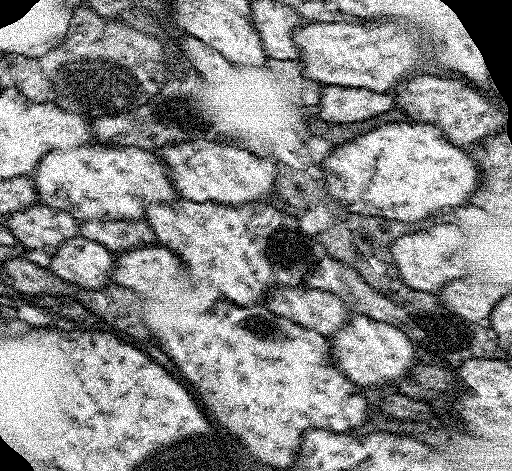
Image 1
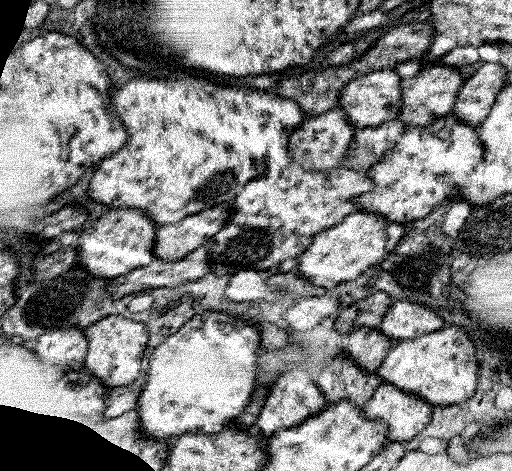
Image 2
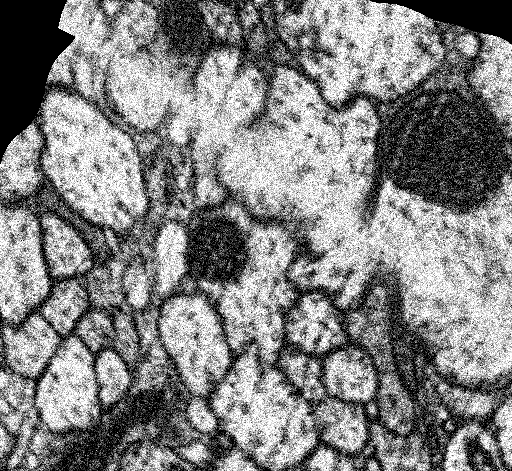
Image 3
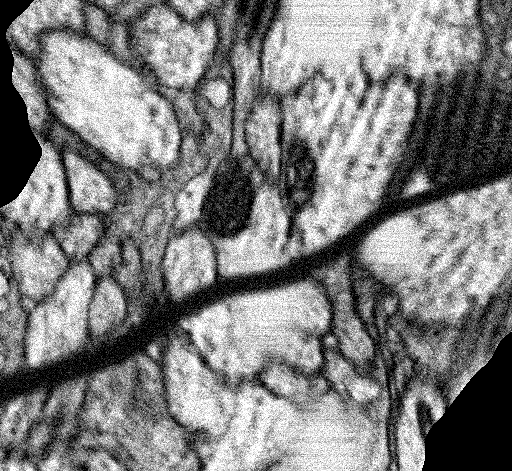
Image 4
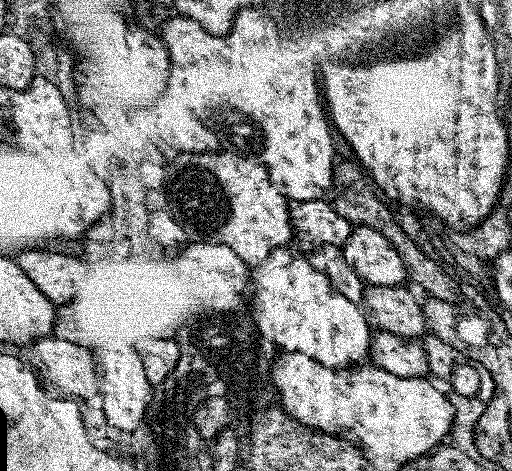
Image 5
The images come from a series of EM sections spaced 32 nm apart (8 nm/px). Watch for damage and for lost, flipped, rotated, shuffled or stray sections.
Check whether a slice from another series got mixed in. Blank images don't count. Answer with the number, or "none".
none

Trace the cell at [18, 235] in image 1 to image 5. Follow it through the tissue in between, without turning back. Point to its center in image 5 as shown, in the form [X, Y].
[389, 309]

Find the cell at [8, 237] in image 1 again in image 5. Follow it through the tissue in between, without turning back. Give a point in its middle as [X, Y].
[466, 382]

